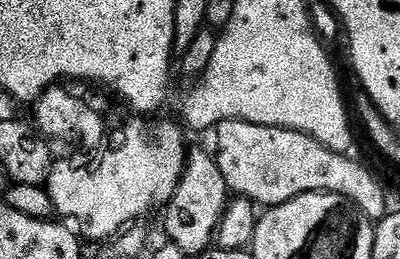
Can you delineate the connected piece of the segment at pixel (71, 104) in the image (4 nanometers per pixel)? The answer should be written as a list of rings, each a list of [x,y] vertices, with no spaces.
[[[54,86],[38,96],[36,127],[42,136],[50,141],[58,140],[69,148],[81,148],[81,152],[73,152],[66,160],[58,159],[49,170],[47,187],[56,215],[66,221],[78,220],[80,231],[85,231],[84,239],[105,240],[109,242],[130,226],[141,222],[148,212],[164,209],[181,181],[187,163],[187,147],[185,136],[181,133],[182,125],[157,124],[152,128],[144,124],[144,119],[133,118],[124,124],[121,120],[108,120],[101,112],[96,112],[81,96],[76,96],[69,86]]]

